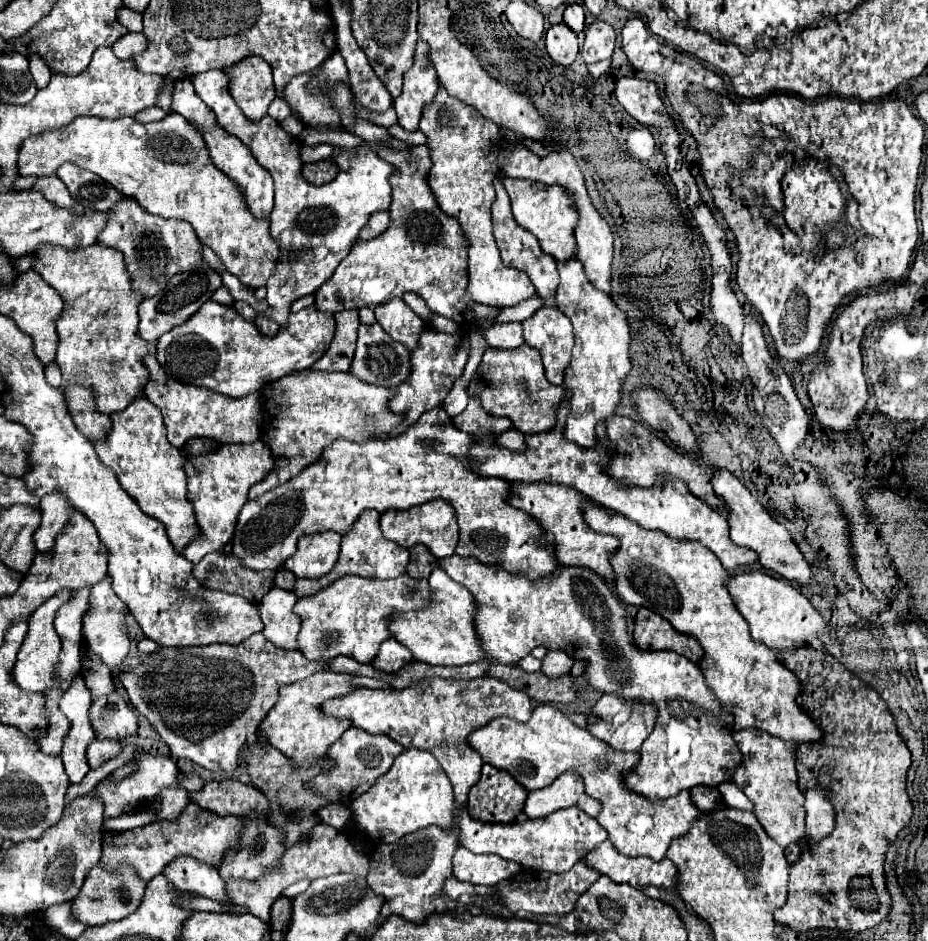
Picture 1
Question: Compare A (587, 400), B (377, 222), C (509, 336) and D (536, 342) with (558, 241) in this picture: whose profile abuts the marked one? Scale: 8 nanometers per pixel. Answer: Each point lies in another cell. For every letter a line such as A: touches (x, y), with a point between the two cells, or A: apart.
A: touches (565, 260)
B: apart
C: apart
D: apart

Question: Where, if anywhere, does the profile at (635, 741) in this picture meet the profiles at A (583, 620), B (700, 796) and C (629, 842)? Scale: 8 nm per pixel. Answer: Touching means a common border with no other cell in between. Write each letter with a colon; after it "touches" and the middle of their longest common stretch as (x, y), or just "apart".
A: touches (638, 702)
B: apart
C: touches (608, 743)

